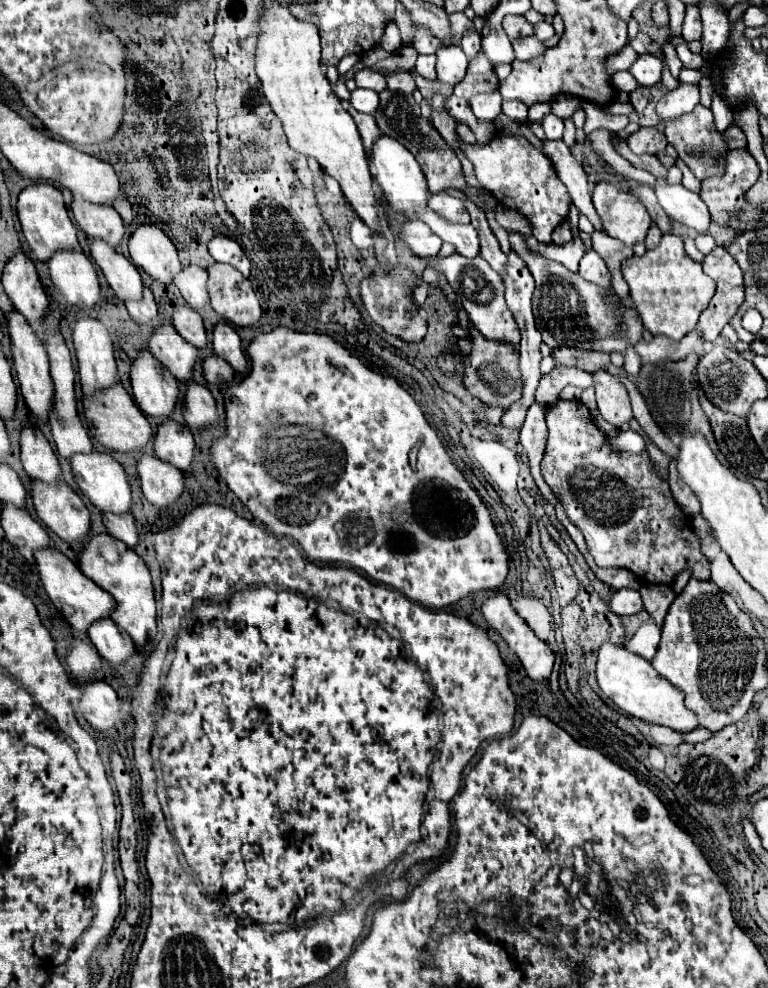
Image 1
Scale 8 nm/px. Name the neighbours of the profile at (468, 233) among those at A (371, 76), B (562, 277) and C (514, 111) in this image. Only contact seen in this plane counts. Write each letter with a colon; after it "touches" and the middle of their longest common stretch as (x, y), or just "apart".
A: apart
B: apart
C: apart

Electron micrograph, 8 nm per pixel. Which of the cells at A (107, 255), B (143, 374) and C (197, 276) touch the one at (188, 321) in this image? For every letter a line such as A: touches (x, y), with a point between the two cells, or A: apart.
A: apart
B: apart
C: touches (191, 307)

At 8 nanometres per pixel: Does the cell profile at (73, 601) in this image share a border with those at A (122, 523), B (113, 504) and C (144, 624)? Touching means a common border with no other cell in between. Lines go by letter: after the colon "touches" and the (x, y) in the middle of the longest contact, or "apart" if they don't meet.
A: apart
B: apart
C: touches (99, 587)

